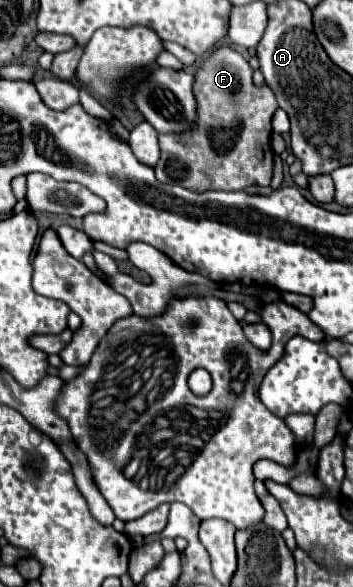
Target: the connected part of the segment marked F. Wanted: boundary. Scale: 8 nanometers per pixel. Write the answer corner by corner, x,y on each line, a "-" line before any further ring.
229,45
217,47
211,55
203,57
195,75
195,97
199,103
199,127
189,135
161,135
161,159
155,165
155,175
161,183
177,183
189,191
203,193
209,189
215,191
243,191
251,185
267,187
273,173
273,151
269,145
271,137
271,117
277,111
277,101
273,91
263,85
255,87
251,81
253,69
249,63

